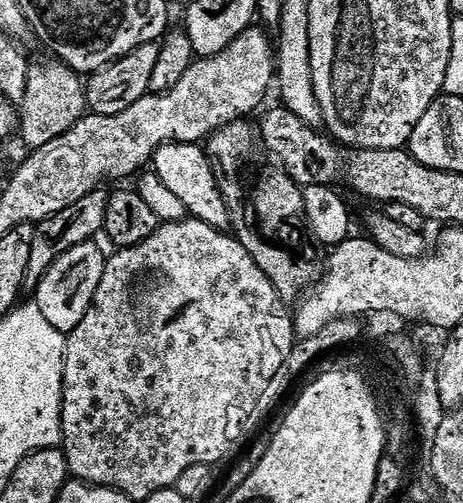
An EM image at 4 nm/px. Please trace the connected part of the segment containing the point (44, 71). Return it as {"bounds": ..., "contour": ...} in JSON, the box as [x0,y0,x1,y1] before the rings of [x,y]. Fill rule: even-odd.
{"bounds":[18,57,88,150],"contour":[[[58,57],[39,58],[31,62],[29,80],[25,84],[25,96],[18,107],[18,133],[23,134],[27,148],[36,150],[57,136],[65,136],[73,124],[77,124],[88,113],[87,88],[84,79],[76,70]]]}

